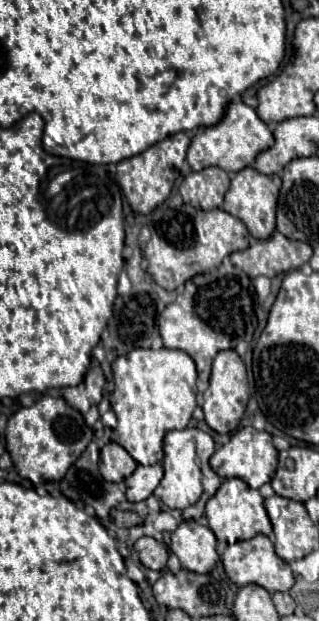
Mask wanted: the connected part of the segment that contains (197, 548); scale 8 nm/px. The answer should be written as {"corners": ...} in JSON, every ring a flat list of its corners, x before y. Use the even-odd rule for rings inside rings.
{"corners":[[187,520,177,526,171,536,171,552,177,554,185,570,197,574,211,574,219,562,217,538,211,528]]}

